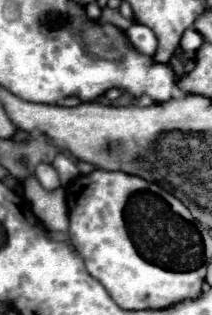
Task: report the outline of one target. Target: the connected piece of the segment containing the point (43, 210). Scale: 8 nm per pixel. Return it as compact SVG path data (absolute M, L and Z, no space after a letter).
M30 175L22 181L24 197L30 203L34 215L42 219L48 231L68 231L68 207L66 207L66 191L54 189L46 191L40 181Z

